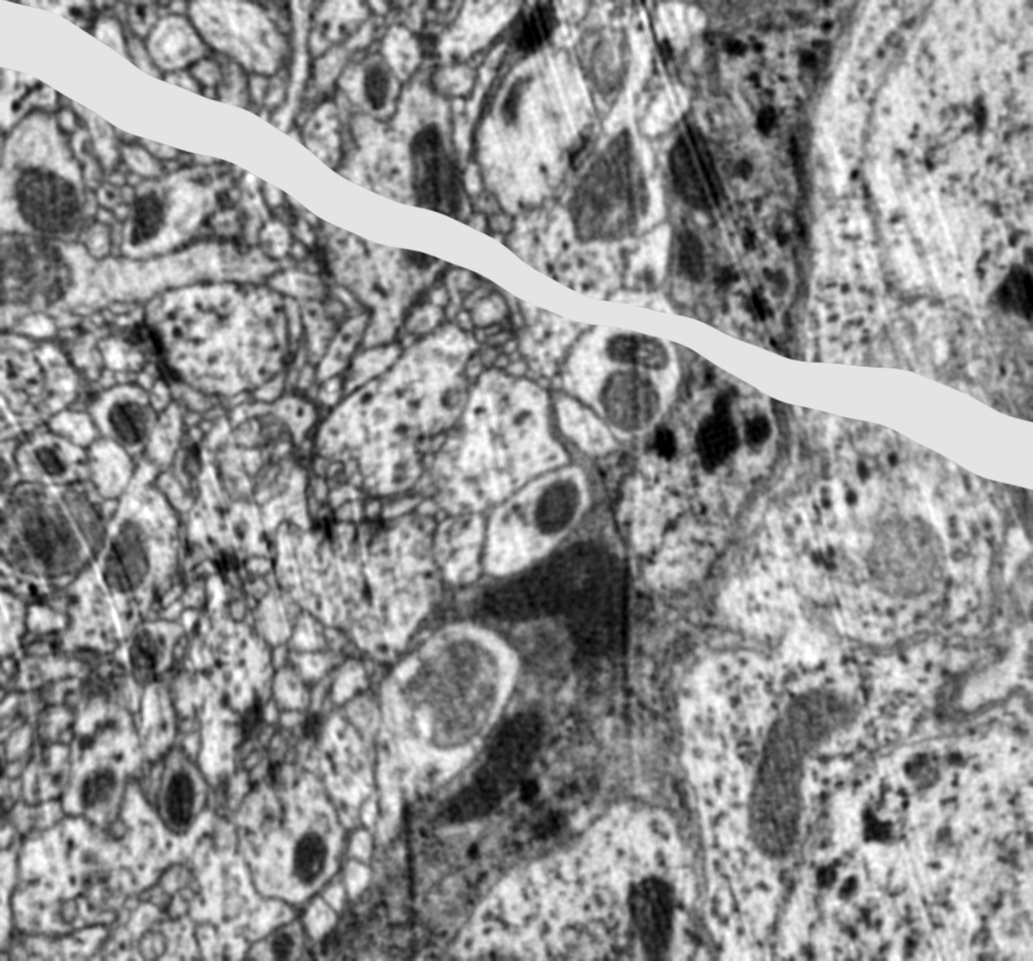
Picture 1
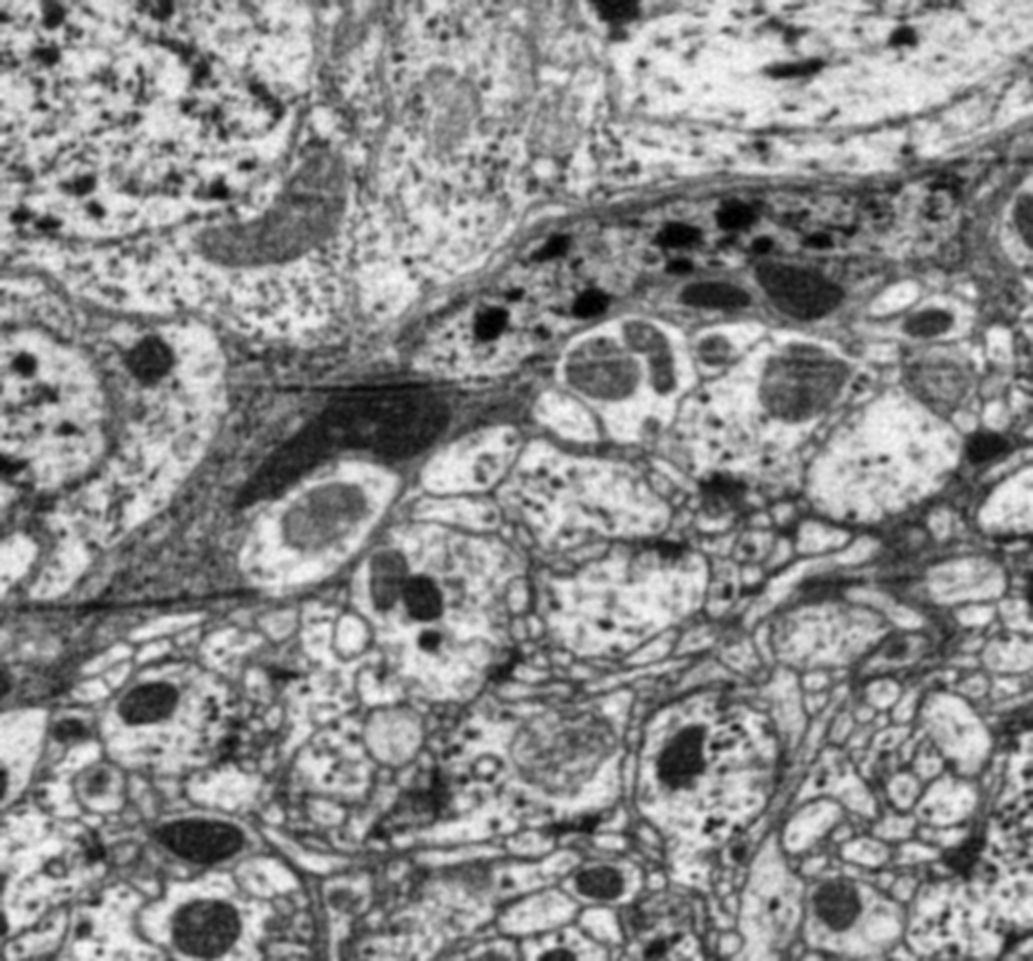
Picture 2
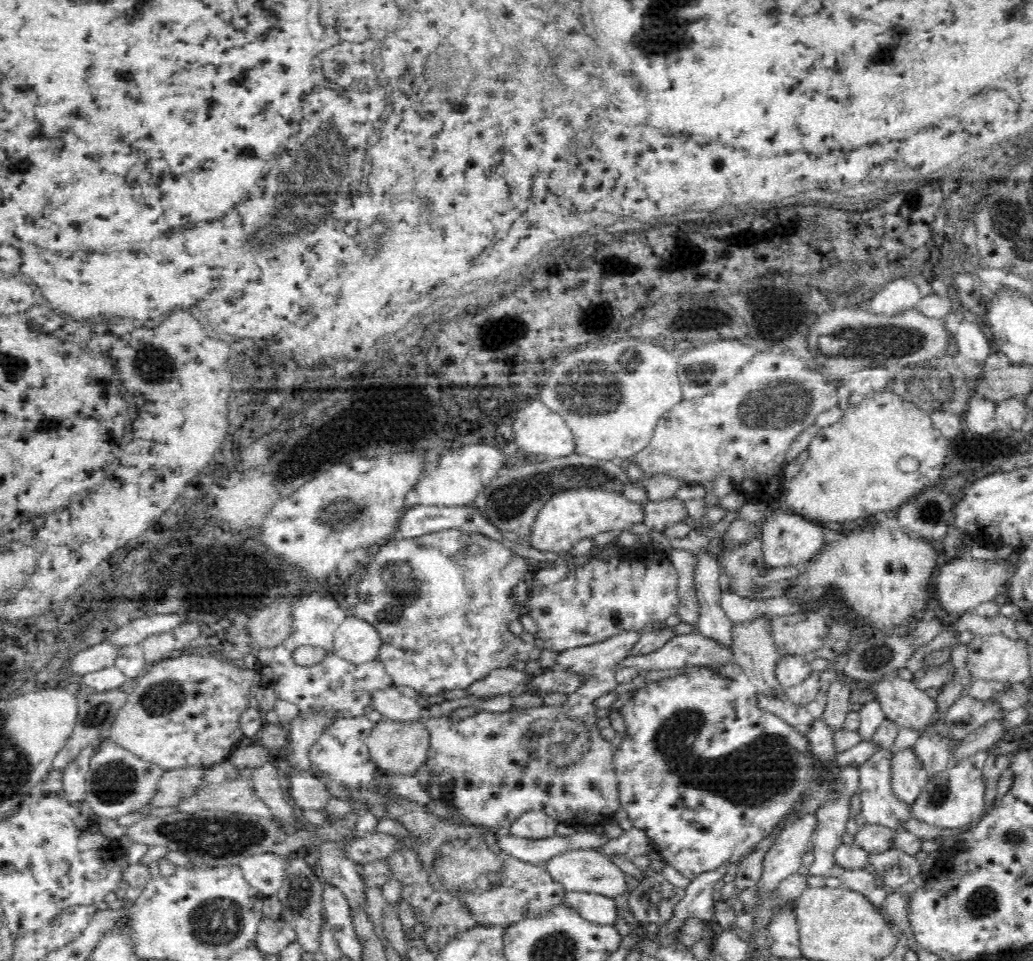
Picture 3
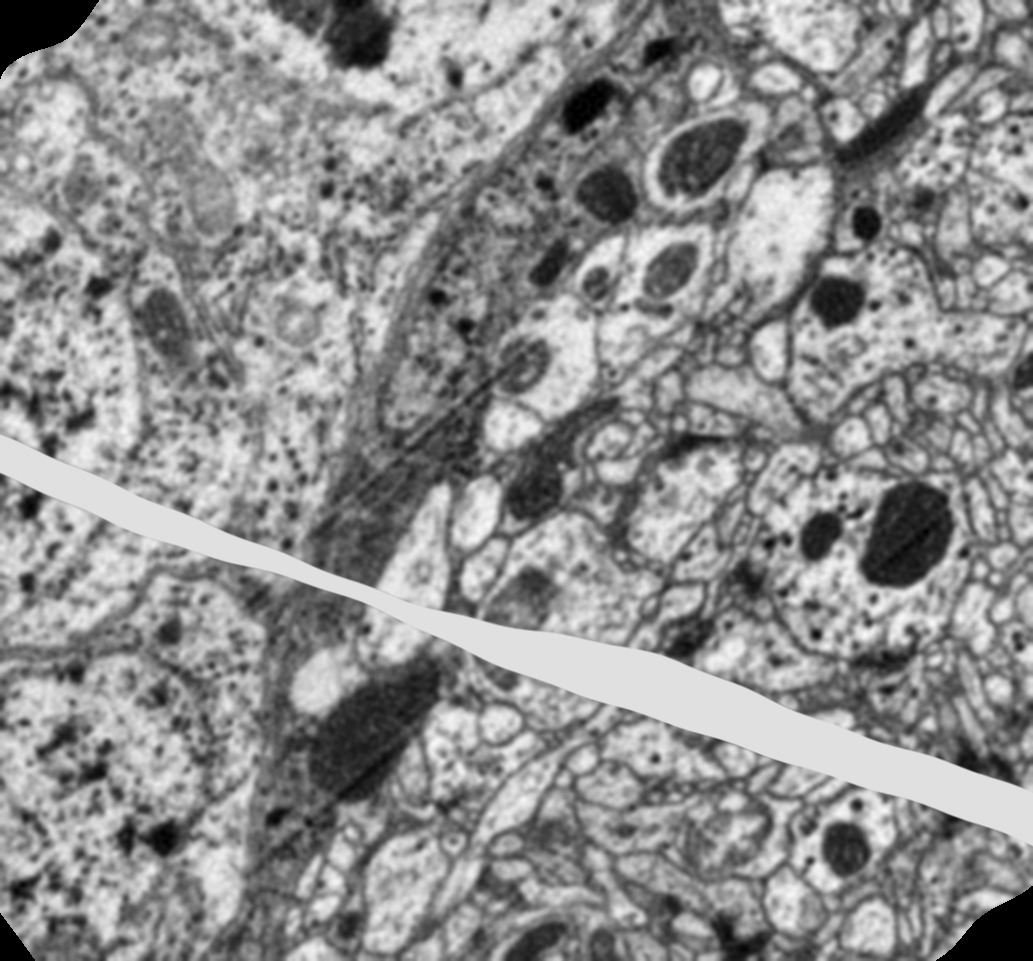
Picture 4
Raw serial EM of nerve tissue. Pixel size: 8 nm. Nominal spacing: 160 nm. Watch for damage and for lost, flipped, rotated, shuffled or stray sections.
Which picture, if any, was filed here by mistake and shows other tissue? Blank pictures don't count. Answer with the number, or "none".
none

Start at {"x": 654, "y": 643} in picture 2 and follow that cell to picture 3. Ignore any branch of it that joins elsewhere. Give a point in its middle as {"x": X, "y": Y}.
{"x": 573, "y": 780}

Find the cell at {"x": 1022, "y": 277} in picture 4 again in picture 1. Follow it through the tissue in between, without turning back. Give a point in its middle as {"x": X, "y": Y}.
{"x": 345, "y": 10}

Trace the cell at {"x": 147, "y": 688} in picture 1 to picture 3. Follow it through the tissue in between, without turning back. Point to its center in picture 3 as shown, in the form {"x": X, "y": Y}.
{"x": 264, "y": 873}

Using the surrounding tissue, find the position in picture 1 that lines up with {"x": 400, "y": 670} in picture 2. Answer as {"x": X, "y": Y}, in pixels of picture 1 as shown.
{"x": 302, "y": 606}

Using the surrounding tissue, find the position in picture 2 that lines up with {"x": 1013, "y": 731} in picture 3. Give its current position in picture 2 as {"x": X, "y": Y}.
{"x": 1023, "y": 729}

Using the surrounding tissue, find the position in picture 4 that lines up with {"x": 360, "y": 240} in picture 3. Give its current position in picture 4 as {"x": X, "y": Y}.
{"x": 249, "y": 377}

